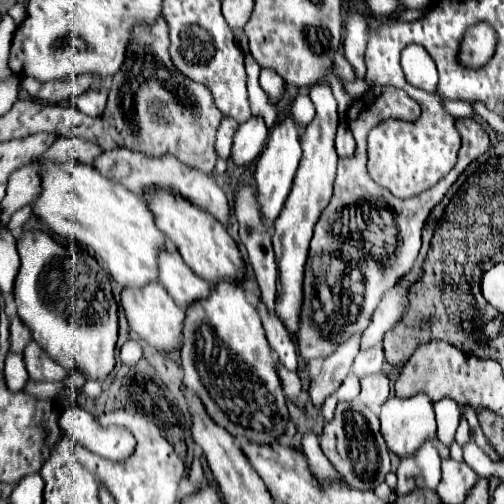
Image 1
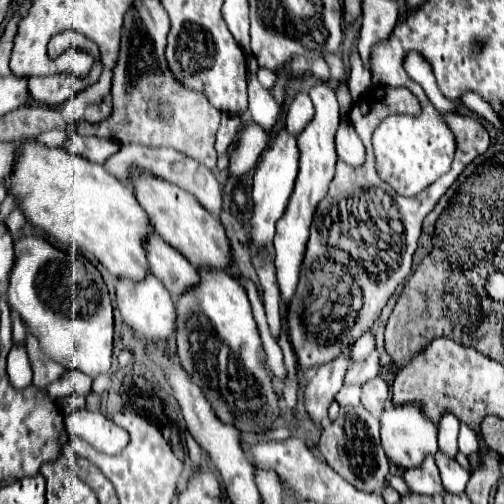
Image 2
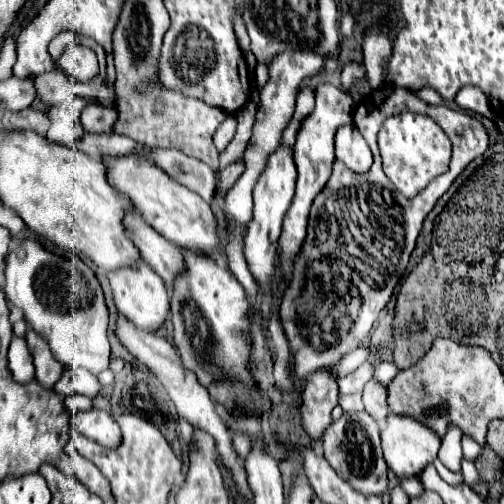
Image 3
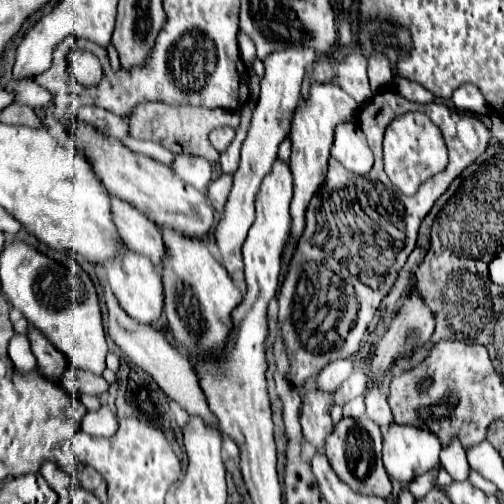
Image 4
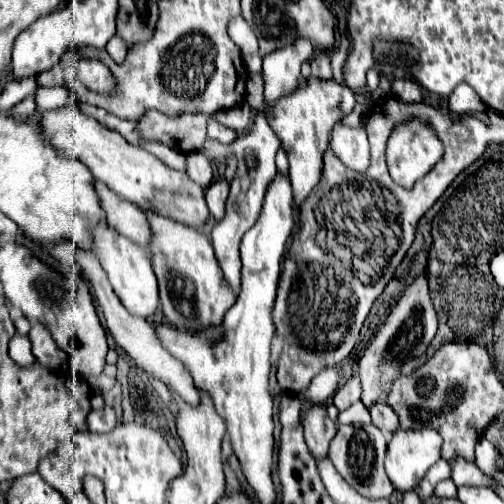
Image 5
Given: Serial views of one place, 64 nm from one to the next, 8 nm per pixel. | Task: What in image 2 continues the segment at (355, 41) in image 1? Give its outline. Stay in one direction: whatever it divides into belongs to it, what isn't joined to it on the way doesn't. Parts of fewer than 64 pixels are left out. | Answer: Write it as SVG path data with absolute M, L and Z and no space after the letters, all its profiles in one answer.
M354 54L352 56L352 70L350 70L350 78L348 78L348 90L350 90L350 96L352 100L356 102L362 94L368 92L368 88L372 86L372 74L370 70L362 64L360 56Z

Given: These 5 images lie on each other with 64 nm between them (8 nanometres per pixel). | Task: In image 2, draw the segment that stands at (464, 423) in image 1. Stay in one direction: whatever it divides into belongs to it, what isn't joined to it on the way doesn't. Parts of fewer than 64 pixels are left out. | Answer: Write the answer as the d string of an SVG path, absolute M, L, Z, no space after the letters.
M461 423L458 435L458 448L464 456L472 456L478 452L478 440L476 434L472 434L472 430L468 430L468 426Z

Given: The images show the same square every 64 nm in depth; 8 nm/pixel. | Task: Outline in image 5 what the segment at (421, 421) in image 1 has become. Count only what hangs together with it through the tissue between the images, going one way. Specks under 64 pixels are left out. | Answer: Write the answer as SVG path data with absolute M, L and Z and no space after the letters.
M396 430L388 442L386 474L396 490L410 492L442 454L442 436L424 430Z

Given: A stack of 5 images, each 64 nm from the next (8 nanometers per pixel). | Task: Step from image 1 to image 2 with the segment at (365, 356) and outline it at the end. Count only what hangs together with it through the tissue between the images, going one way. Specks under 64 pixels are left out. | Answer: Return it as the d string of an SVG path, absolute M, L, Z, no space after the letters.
M372 352L364 362L358 362L354 364L346 376L344 376L344 386L362 386L364 382L368 382L370 378L374 378L378 374L378 368L380 368L380 360L378 360L378 354Z

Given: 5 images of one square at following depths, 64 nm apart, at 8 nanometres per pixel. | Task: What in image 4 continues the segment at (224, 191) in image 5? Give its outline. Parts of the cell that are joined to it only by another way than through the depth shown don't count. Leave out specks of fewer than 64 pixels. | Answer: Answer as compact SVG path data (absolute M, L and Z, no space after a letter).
M222 174L218 180L214 180L214 182L210 184L206 196L208 196L210 206L212 206L216 212L222 212L222 210L224 210L224 204L226 204L228 192L230 192L230 186L232 186L232 176L230 176L230 174Z

